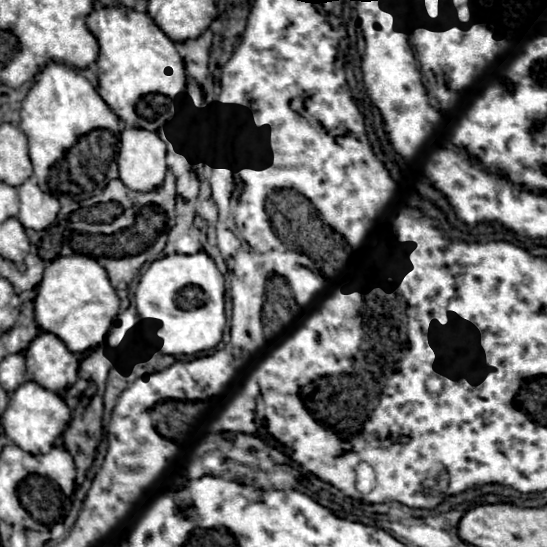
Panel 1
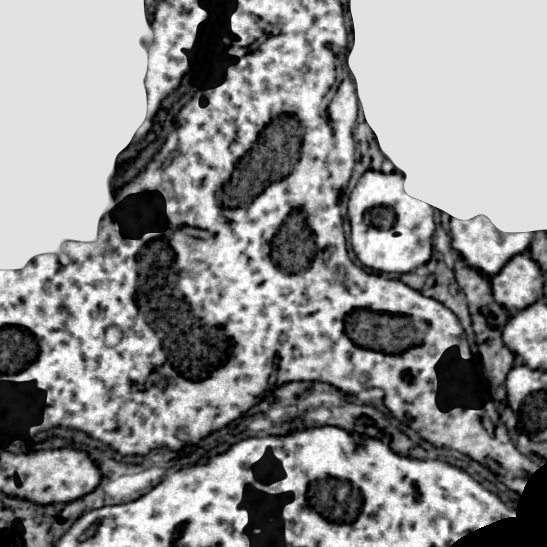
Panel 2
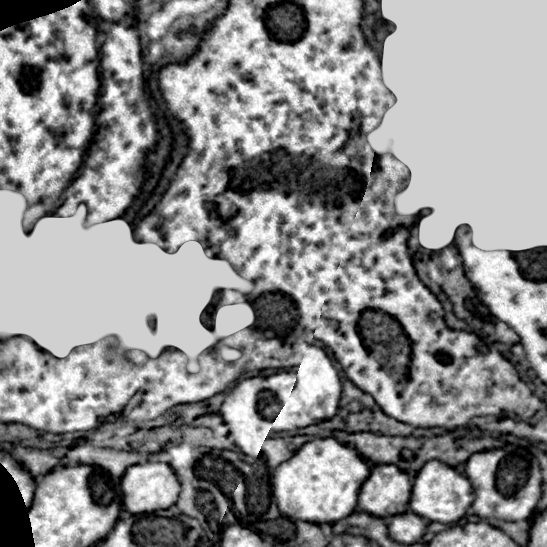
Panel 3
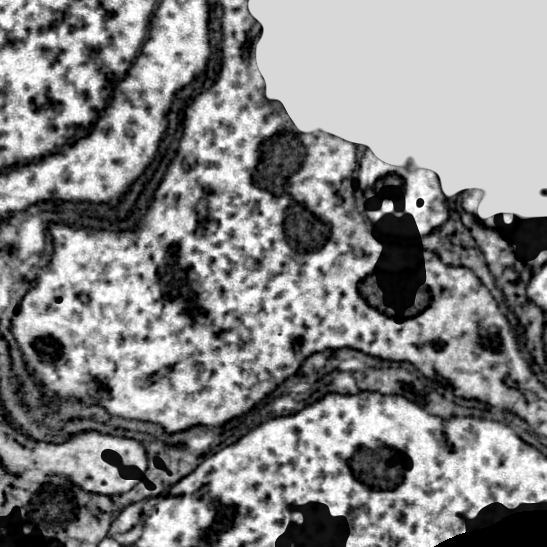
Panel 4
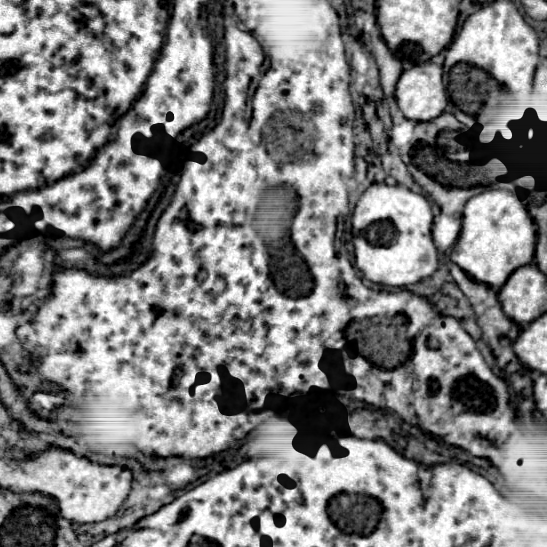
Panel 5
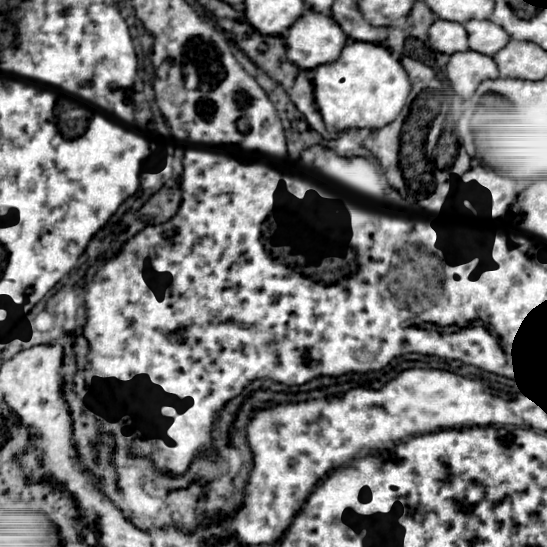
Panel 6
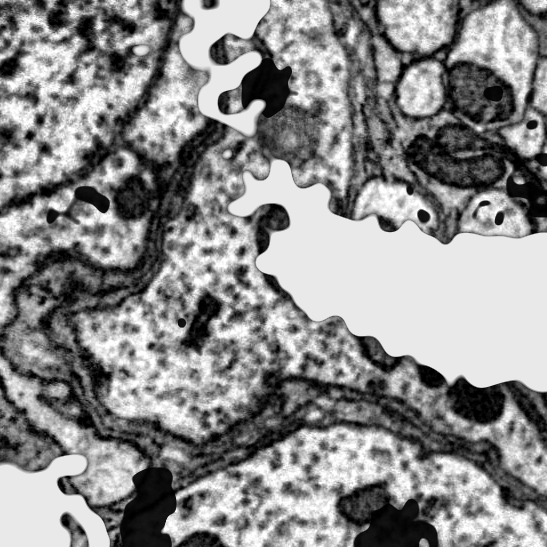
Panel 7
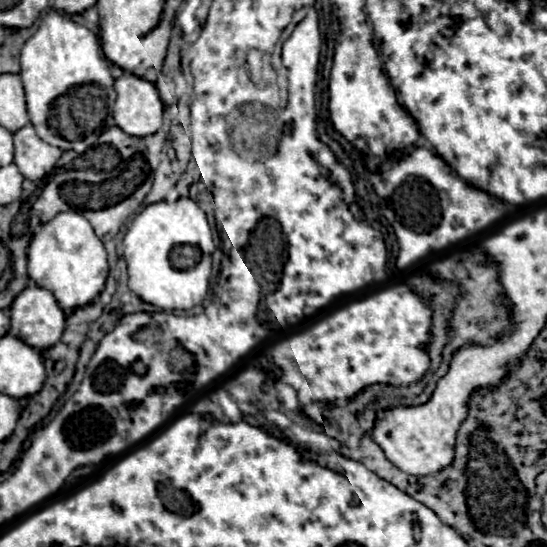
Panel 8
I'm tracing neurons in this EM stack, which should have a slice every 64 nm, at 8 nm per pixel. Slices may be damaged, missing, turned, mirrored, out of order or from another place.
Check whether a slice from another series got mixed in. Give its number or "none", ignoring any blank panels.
none

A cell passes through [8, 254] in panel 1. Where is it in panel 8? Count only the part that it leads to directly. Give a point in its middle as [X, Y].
[6, 186]

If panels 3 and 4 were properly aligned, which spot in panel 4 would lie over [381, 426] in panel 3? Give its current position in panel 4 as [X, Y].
[475, 260]

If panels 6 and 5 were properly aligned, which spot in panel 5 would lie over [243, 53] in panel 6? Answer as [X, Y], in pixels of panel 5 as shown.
[495, 359]

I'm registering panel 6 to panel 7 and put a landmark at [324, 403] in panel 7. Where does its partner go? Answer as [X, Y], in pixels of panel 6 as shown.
[166, 175]

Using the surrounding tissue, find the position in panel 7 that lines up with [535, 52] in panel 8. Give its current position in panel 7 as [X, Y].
[7, 58]

